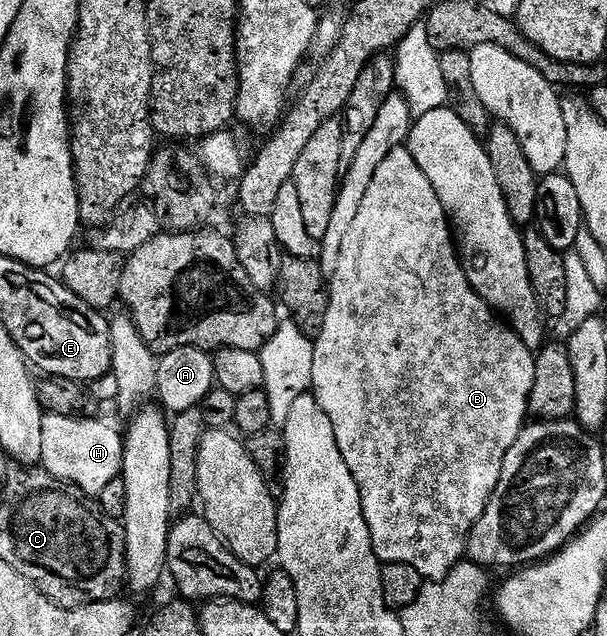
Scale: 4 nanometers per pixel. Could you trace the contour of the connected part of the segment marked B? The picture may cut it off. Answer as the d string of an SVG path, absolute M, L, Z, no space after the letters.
M406 145L393 148L393 152L389 152L389 156L385 156L385 160L381 160L377 167L373 181L369 183L365 201L361 203L361 209L357 211L357 217L341 244L337 272L330 275L329 289L329 308L325 312L321 328L313 338L315 355L310 389L317 404L321 404L325 416L329 416L333 424L333 436L337 436L337 448L341 448L341 456L345 464L349 464L353 480L357 480L365 524L369 524L369 536L373 540L375 555L379 557L380 563L409 564L409 568L417 568L417 572L421 572L424 580L439 582L455 565L464 561L467 538L485 512L497 488L497 480L501 480L501 468L505 464L509 448L513 448L517 436L528 421L527 405L533 392L535 354L491 306L485 304L481 296L477 296L477 292L469 284L453 241L453 231L445 208L441 208L441 200L437 200L433 184L429 184L425 172L417 168L417 160L413 160Z

